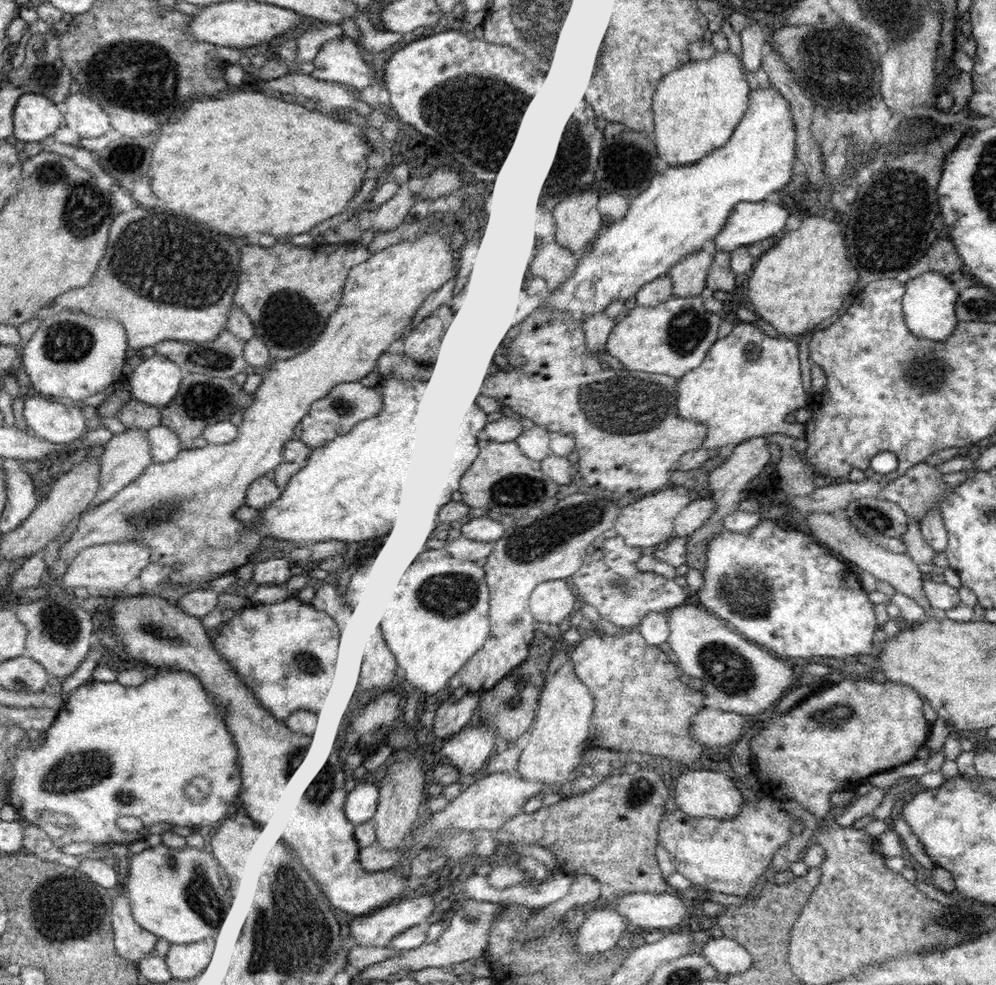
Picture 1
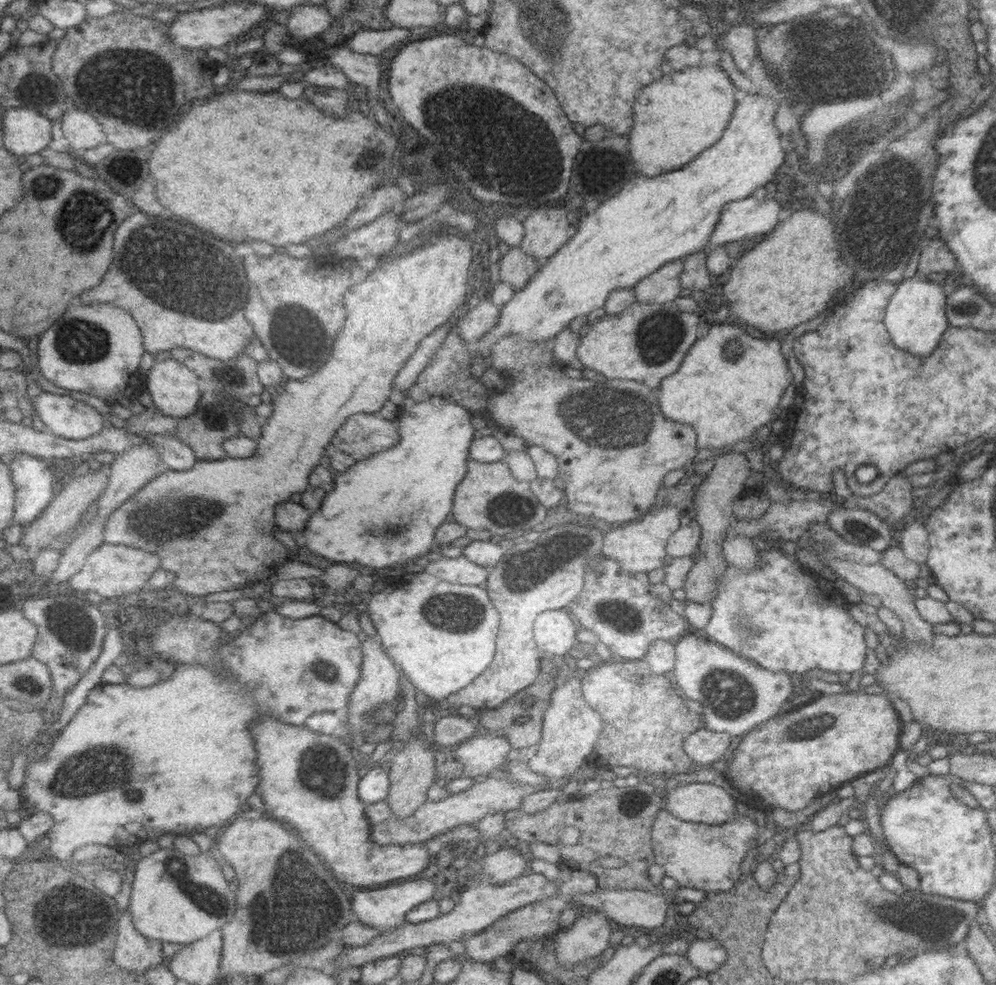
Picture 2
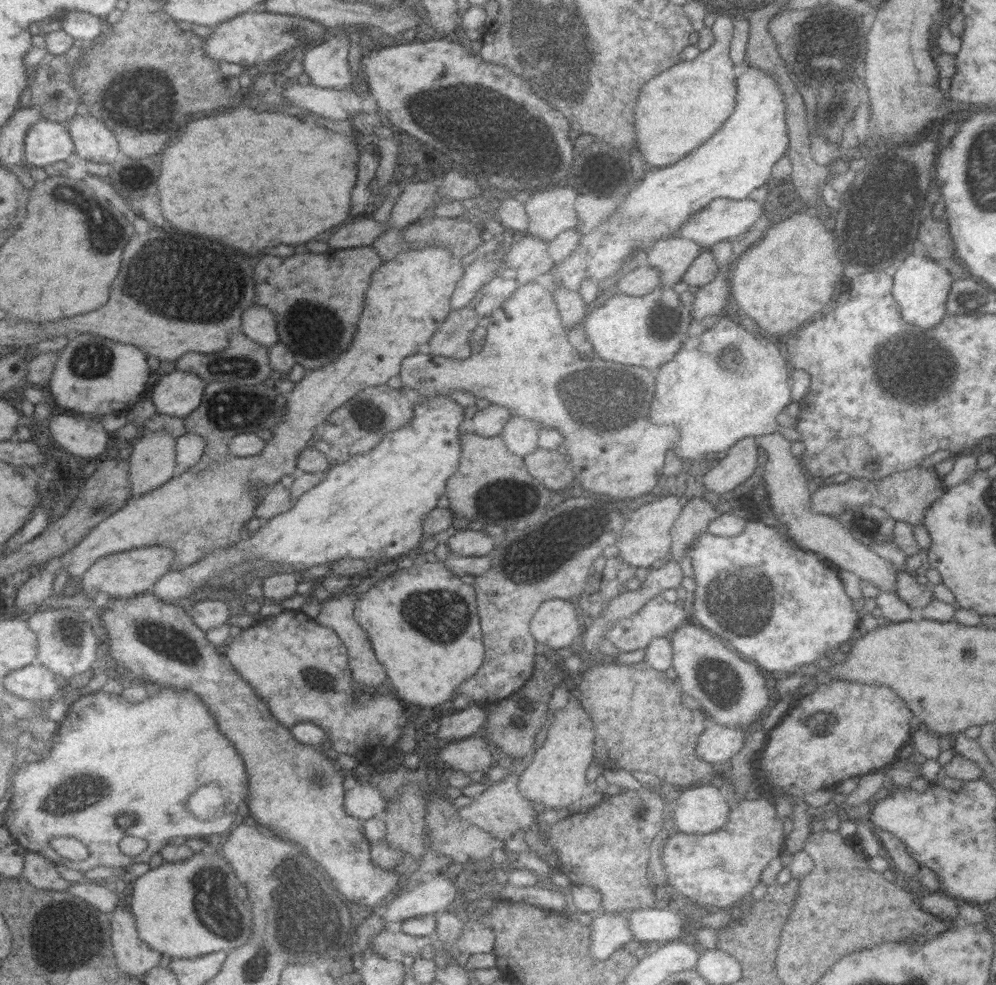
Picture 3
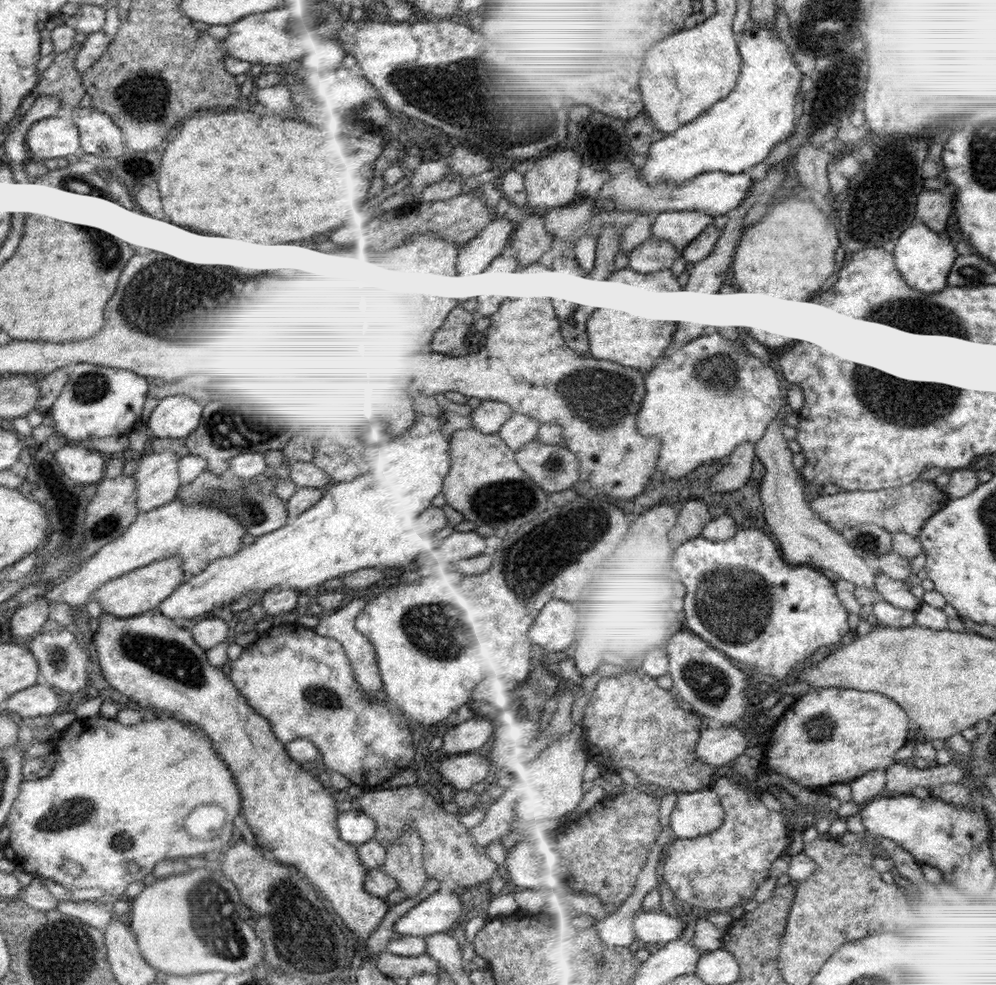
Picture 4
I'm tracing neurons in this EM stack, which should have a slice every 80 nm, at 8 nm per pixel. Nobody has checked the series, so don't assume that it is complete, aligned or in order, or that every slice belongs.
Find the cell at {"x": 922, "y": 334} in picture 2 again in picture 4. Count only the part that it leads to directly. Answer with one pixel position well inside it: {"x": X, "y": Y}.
{"x": 924, "y": 259}

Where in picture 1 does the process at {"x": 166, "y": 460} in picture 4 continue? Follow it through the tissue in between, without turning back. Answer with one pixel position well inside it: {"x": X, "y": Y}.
{"x": 125, "y": 459}

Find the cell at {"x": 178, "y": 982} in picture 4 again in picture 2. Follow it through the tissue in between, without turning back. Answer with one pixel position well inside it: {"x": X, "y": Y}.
{"x": 199, "y": 964}

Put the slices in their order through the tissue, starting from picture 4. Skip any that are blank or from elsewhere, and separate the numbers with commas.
4, 3, 1, 2

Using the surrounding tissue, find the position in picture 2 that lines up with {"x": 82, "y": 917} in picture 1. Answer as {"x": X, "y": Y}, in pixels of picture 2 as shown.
{"x": 80, "y": 925}

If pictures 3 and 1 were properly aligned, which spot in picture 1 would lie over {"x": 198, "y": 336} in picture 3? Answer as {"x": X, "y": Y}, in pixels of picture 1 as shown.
{"x": 175, "y": 322}

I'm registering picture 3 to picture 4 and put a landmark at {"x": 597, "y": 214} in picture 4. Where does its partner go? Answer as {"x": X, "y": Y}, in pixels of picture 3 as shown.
{"x": 596, "y": 239}

